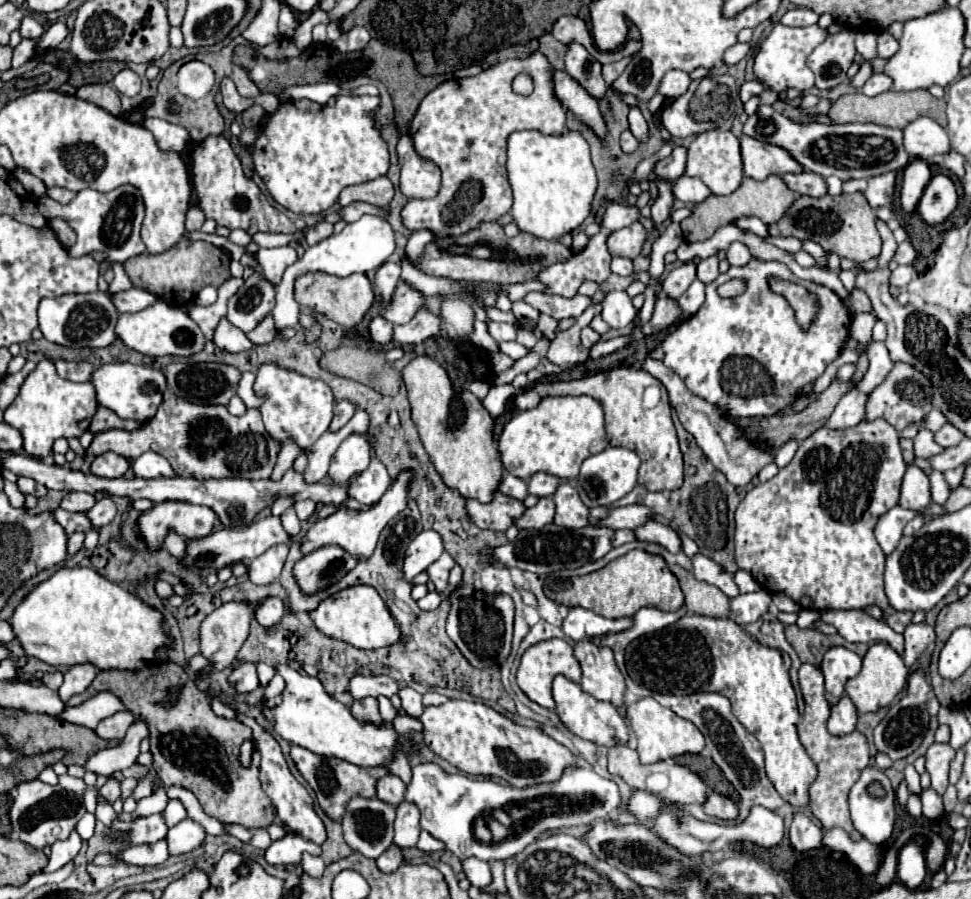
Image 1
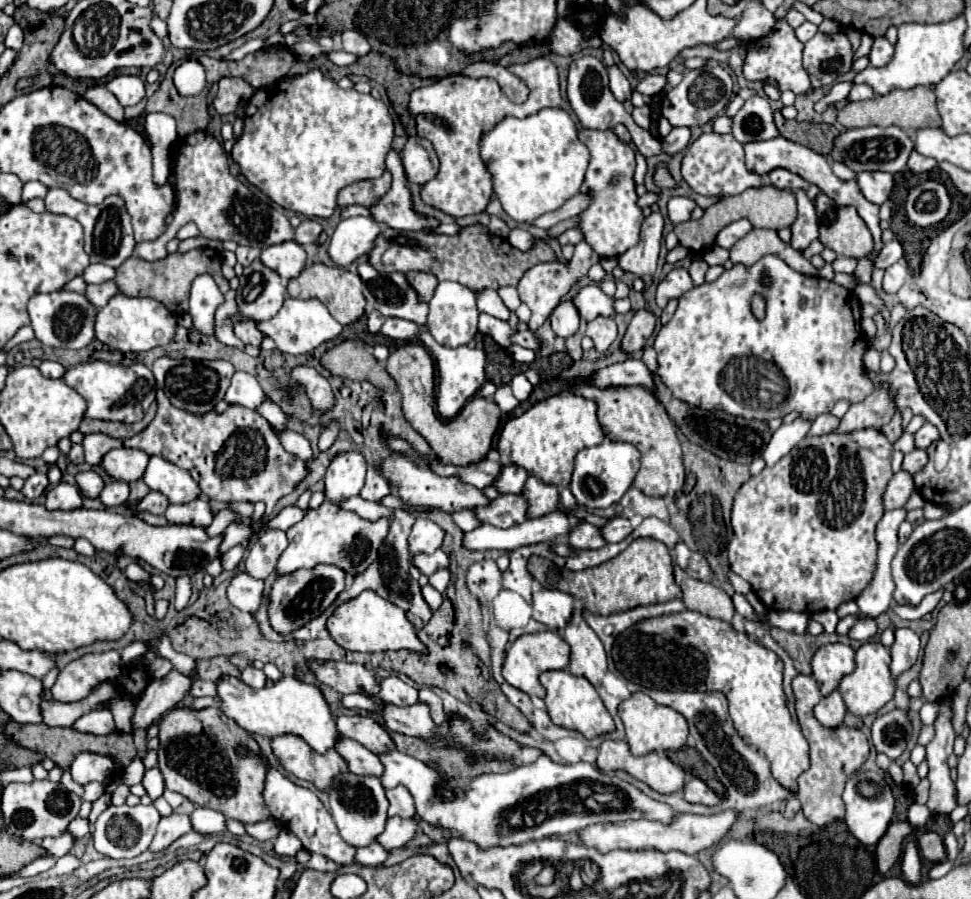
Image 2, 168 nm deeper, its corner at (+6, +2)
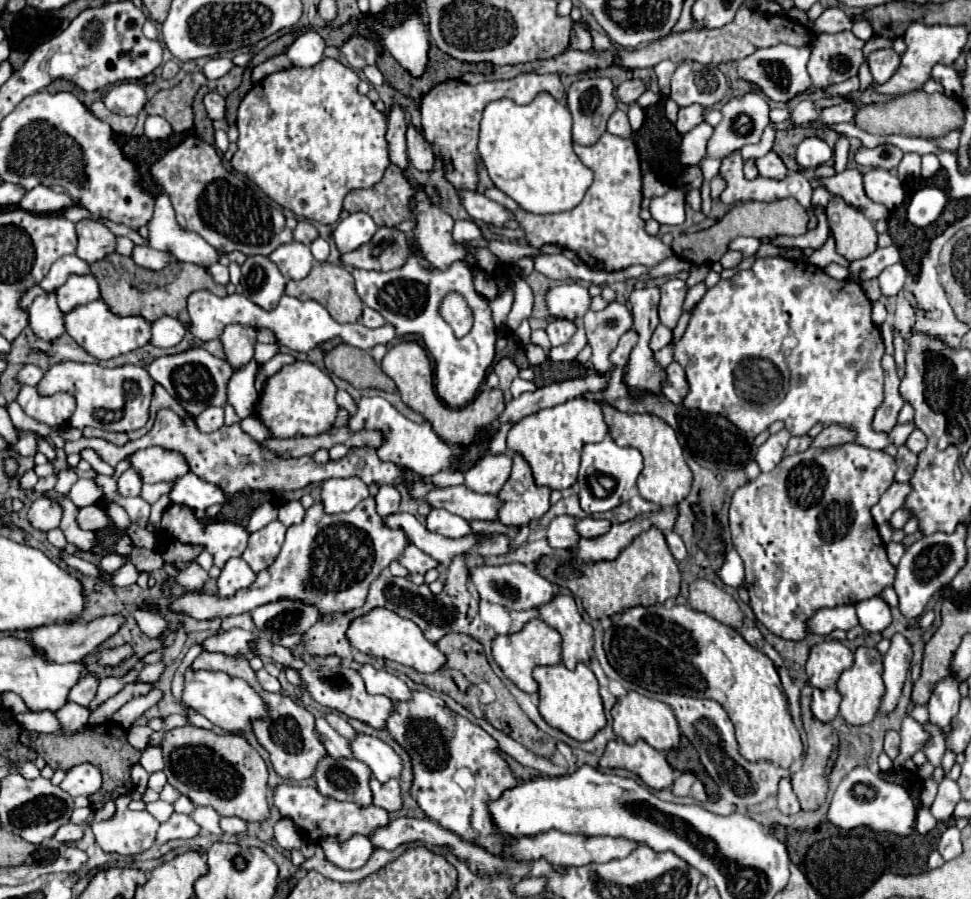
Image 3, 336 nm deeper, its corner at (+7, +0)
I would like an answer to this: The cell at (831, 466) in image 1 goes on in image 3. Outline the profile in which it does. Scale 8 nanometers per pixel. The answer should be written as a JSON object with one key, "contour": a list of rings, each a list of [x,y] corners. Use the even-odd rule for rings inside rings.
{"contour":[[[848,442],[842,446],[834,446],[834,448],[824,448],[824,450],[822,448],[808,448],[804,452],[790,454],[774,470],[762,472],[756,480],[746,482],[744,486],[740,486],[734,492],[732,504],[730,504],[730,534],[732,534],[734,548],[746,566],[744,588],[750,594],[750,606],[752,606],[758,622],[762,622],[768,630],[772,630],[772,634],[780,634],[780,638],[786,638],[786,640],[800,640],[806,636],[806,618],[810,618],[816,610],[834,608],[834,606],[842,606],[842,604],[856,604],[856,602],[862,602],[866,598],[878,596],[884,588],[894,584],[896,566],[890,564],[890,560],[886,556],[884,542],[878,536],[878,528],[876,528],[872,514],[870,514],[870,508],[878,502],[878,498],[884,494],[884,490],[894,482],[894,472],[896,472],[896,458],[890,456],[886,450],[872,450],[872,448],[866,448],[862,444]]]}

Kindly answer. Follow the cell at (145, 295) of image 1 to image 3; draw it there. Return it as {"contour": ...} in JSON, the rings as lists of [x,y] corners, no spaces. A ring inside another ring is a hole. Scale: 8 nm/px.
{"contour":[[[70,276],[68,282],[56,290],[56,298],[62,312],[72,312],[78,306],[98,300],[100,284],[94,276]]]}

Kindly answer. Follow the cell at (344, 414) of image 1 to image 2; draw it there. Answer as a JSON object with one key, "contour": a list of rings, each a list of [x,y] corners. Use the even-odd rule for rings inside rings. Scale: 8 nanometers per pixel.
{"contour":[[[331,422],[331,424],[323,430],[323,434],[321,434],[321,438],[319,438],[319,450],[321,450],[321,452],[325,452],[325,450],[335,442],[337,430],[339,430],[337,422]]]}

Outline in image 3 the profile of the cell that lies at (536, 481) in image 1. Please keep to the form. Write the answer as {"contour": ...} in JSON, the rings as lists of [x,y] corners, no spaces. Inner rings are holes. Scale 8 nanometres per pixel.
{"contour":[[[488,454],[466,472],[466,486],[478,494],[498,494],[512,472],[508,454]]]}

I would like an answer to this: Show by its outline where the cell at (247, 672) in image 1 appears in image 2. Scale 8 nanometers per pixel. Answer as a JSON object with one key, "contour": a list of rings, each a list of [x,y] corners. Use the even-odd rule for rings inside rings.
{"contour":[[[249,664],[245,670],[243,670],[243,674],[241,674],[241,680],[243,680],[245,684],[253,686],[253,688],[265,688],[265,686],[267,686],[267,678],[265,678],[263,670],[257,670],[257,668],[253,668],[251,664]]]}

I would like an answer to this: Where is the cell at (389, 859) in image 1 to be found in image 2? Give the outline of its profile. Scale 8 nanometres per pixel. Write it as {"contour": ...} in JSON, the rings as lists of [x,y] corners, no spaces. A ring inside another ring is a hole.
{"contour":[[[373,842],[373,844],[365,846],[365,848],[357,848],[357,852],[355,852],[355,862],[361,864],[361,866],[381,866],[381,864],[385,862],[387,854],[389,854],[389,852],[387,852],[381,844]]]}

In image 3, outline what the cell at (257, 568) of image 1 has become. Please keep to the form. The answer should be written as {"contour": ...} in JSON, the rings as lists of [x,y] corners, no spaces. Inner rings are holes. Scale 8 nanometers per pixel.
{"contour":[[[278,520],[270,522],[262,530],[250,534],[248,548],[244,550],[242,558],[248,562],[248,566],[256,574],[266,570],[276,560],[276,556],[280,554],[282,544],[284,544],[284,536],[286,536],[286,526]]]}

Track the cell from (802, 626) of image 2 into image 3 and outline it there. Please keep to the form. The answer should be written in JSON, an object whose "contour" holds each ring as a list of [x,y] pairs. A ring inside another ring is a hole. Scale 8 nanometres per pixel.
{"contour":[[[852,604],[818,610],[812,618],[806,620],[806,630],[810,634],[822,634],[822,636],[830,634],[834,628],[848,632],[856,626],[860,626],[860,622],[858,622],[858,616],[856,616],[856,610]]]}

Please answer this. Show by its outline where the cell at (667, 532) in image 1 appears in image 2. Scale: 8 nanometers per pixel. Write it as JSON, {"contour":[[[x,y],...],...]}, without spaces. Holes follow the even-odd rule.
{"contour":[[[615,516],[613,520],[609,520],[605,526],[601,526],[601,536],[607,542],[621,542],[627,534],[631,532],[631,524],[627,518],[623,516]]]}

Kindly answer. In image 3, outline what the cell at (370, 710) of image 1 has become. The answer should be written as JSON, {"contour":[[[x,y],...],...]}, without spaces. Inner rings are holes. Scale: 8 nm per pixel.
{"contour":[[[336,712],[326,714],[326,720],[328,720],[328,724],[330,724],[336,732],[340,732],[344,738],[348,738],[348,740],[356,740],[356,738],[358,738],[358,730],[354,730],[354,728],[350,726],[350,722],[348,722],[346,718],[342,718],[340,714],[336,714]]]}

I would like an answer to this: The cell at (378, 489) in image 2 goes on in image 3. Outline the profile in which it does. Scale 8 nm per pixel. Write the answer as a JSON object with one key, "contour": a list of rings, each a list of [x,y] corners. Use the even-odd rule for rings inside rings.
{"contour":[[[380,486],[374,500],[376,500],[376,512],[380,516],[384,516],[384,514],[392,514],[398,510],[400,494],[398,494],[396,486]]]}

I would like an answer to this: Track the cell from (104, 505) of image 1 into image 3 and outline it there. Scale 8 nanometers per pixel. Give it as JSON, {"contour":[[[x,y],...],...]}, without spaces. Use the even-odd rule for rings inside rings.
{"contour":[[[128,468],[120,478],[118,478],[118,494],[120,496],[138,496],[140,494],[140,488],[142,488],[142,482],[140,482],[140,476]]]}

